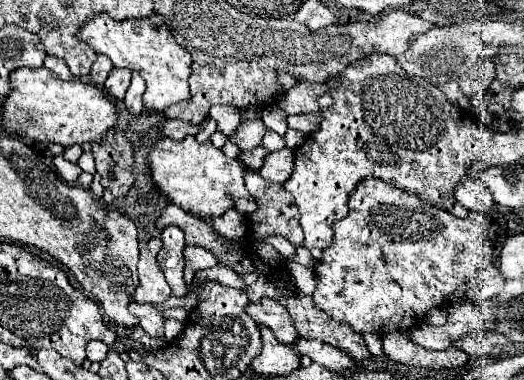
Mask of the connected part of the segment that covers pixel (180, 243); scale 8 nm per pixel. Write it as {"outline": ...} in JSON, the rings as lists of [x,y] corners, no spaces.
{"outline":[[[165,227],[163,229],[163,247],[157,255],[159,261],[159,269],[165,275],[169,287],[171,287],[171,295],[173,297],[187,297],[189,289],[183,281],[183,249],[185,249],[185,235],[179,227]]]}

